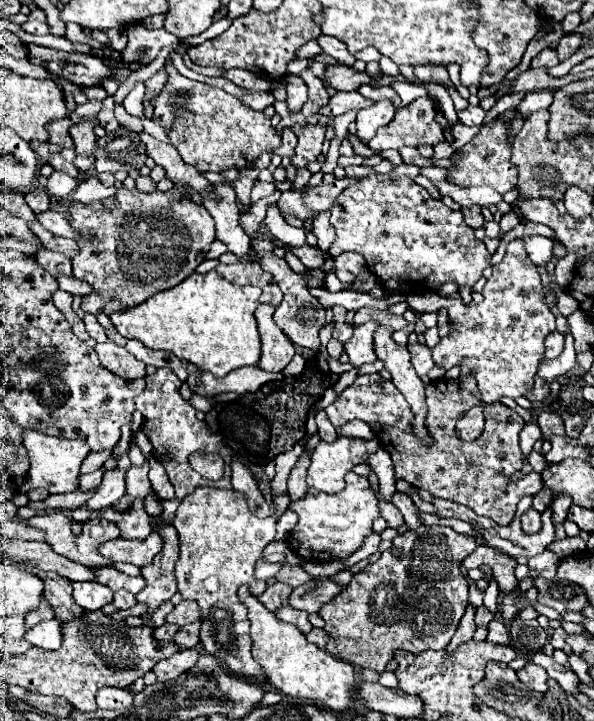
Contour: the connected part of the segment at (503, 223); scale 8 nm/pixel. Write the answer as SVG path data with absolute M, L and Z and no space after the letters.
M510 210L508 214L504 214L502 216L502 220L500 220L500 236L504 236L508 230L512 230L514 226L518 226L520 224L520 218L518 218L518 214L514 212L514 210Z

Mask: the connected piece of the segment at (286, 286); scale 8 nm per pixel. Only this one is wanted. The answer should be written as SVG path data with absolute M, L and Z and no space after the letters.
M256 252L254 254L254 260L262 266L262 270L270 272L276 280L276 284L280 286L280 290L284 292L284 300L282 304L276 308L274 312L274 322L278 324L278 328L288 336L288 340L296 346L302 346L302 348L310 348L312 352L320 352L320 338L318 338L318 332L320 328L324 326L324 316L326 316L326 310L320 306L320 302L308 292L308 286L306 286L306 280L296 274L288 264L286 260L274 256L272 252Z

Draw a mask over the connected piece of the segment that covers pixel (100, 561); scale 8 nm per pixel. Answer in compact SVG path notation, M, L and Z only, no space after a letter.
M60 510L48 512L46 542L56 554L62 554L84 566L106 566L110 560L98 554L98 546L120 535L120 528L116 528L116 524L94 516L92 520L84 522L84 530L80 536L72 536L68 514Z

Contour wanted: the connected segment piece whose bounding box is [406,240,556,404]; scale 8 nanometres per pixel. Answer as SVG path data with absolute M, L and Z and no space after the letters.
M512 240L506 248L504 260L492 266L492 276L486 280L482 296L484 300L479 304L471 302L469 305L464 305L461 298L441 297L435 292L426 291L408 295L406 302L412 309L421 313L437 312L441 308L448 311L450 320L454 324L454 332L450 332L434 346L432 350L434 362L446 370L450 370L454 364L460 364L462 374L468 372L474 374L478 380L480 398L484 400L484 404L492 404L502 396L518 398L524 396L528 390L532 390L534 374L544 358L544 338L556 330L556 324L554 324L554 314L550 312L544 300L544 286L540 280L540 272L524 252L522 240Z

